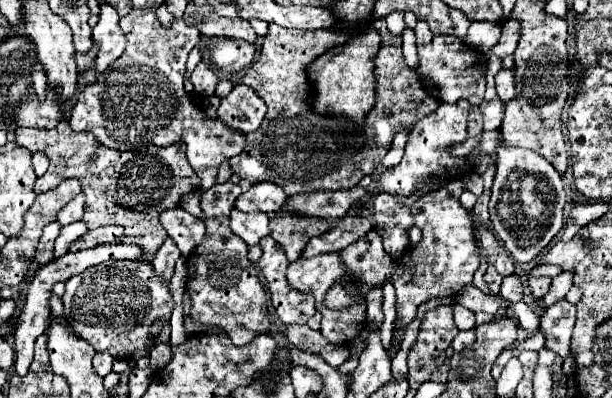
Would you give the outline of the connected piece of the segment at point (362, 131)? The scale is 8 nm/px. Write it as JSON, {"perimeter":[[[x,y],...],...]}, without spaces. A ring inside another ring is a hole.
{"perimeter":[[[373,19],[371,25],[381,33],[383,39],[379,55],[375,57],[377,103],[367,115],[365,125],[329,119],[309,109],[311,85],[307,85],[307,65],[327,49],[345,43],[347,35],[343,31],[299,31],[273,23],[269,25],[269,33],[263,37],[259,61],[253,63],[243,77],[243,83],[253,87],[269,109],[261,127],[253,133],[247,133],[247,147],[243,153],[233,157],[233,173],[249,183],[277,183],[287,195],[311,193],[317,189],[347,189],[351,187],[353,173],[361,171],[359,165],[367,157],[369,169],[375,169],[391,149],[391,141],[399,131],[413,127],[419,119],[439,107],[441,101],[437,97],[433,99],[421,77],[405,63],[401,53],[401,37],[391,37],[383,19]]]}

